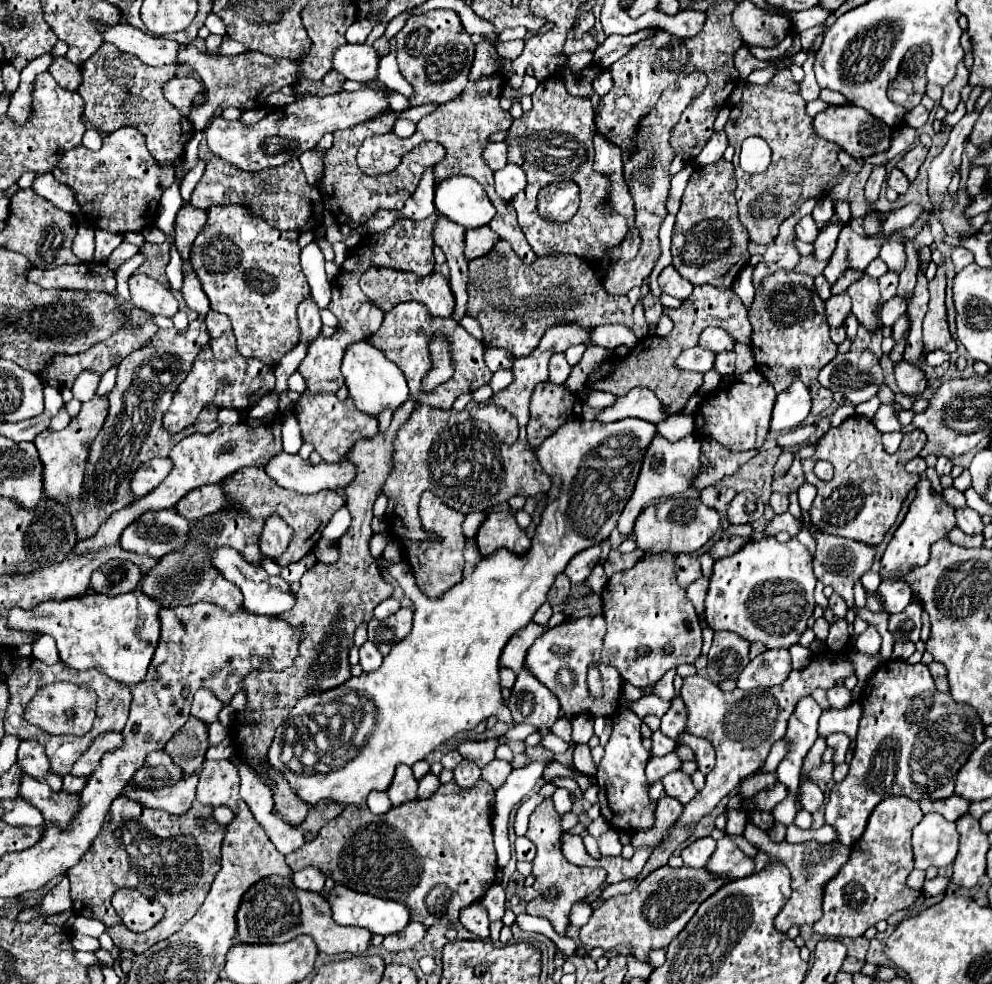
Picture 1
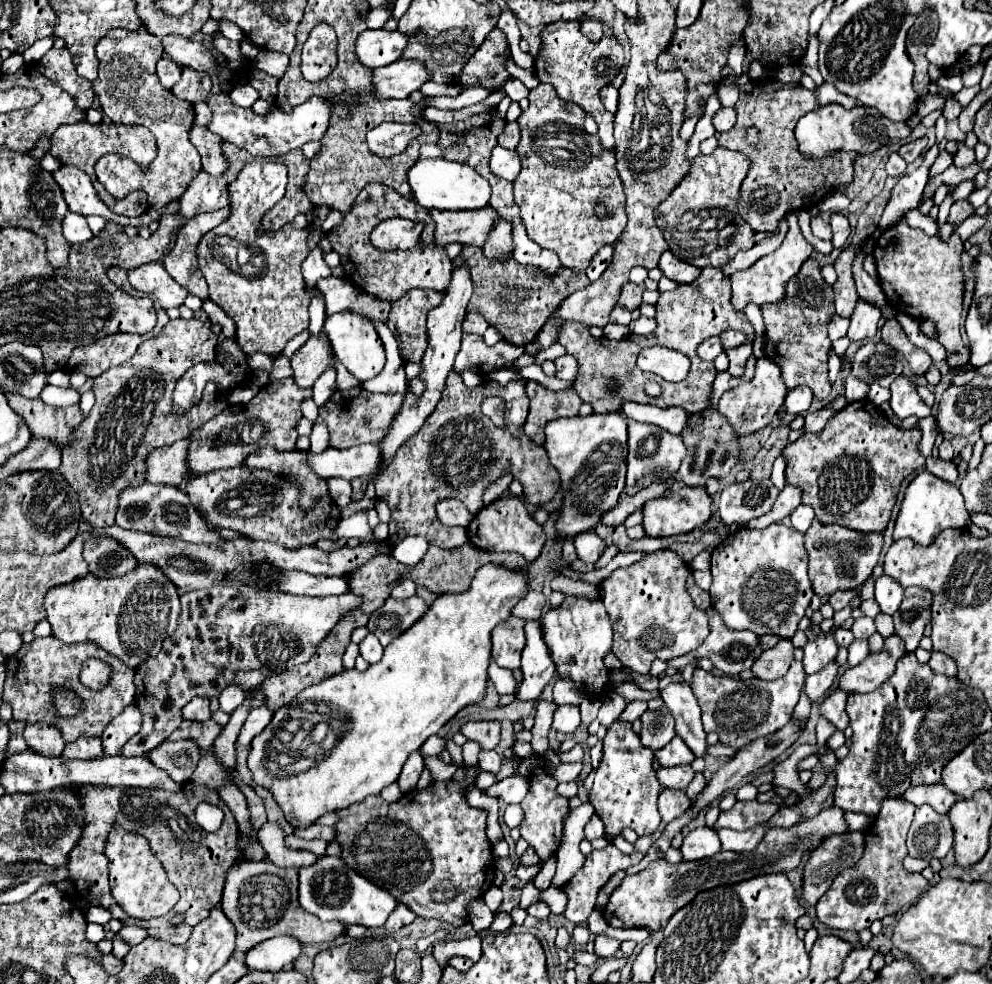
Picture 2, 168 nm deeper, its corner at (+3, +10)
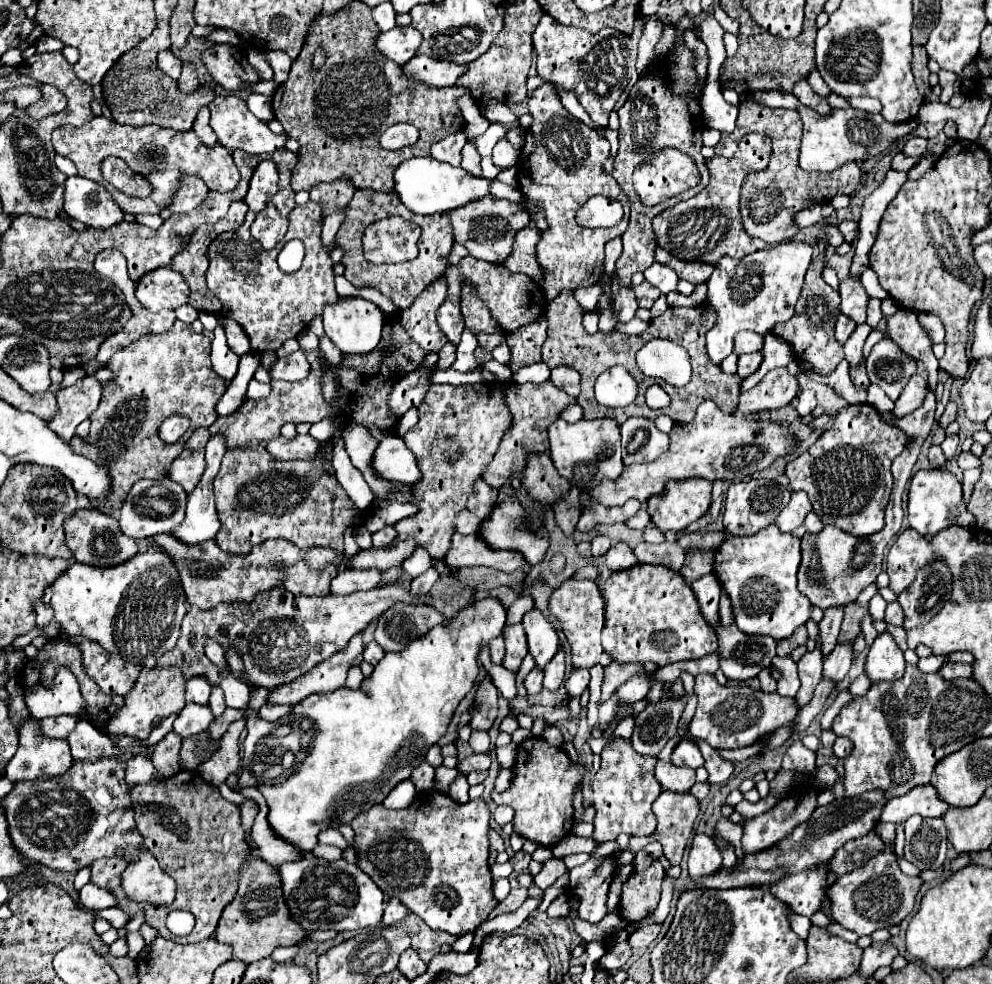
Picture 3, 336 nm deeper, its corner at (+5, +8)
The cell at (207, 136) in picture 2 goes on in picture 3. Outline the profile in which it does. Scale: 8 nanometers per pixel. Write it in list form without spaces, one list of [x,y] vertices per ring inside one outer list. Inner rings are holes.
[[[99,116],[79,128],[59,126],[53,132],[53,148],[57,154],[73,160],[79,176],[85,176],[85,178],[95,180],[97,184],[105,186],[109,190],[109,194],[113,196],[113,200],[119,204],[119,208],[125,214],[133,214],[133,216],[159,214],[171,202],[171,194],[175,194],[175,190],[179,186],[179,174],[195,174],[209,186],[209,190],[215,190],[215,192],[229,192],[239,182],[239,170],[231,158],[231,152],[225,150],[225,146],[221,146],[221,144],[215,144],[213,148],[205,146],[193,130],[189,130],[185,134],[177,134],[173,130],[161,130],[157,126],[133,128],[133,126],[117,124],[105,116]],[[105,156],[123,158],[131,166],[131,170],[147,176],[149,182],[153,184],[151,196],[147,196],[143,200],[129,198],[129,196],[117,192],[107,180],[103,180],[99,166]]]

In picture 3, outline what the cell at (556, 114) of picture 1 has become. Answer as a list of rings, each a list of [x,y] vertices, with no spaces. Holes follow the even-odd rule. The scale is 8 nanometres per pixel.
[[[549,82],[539,86],[533,92],[533,96],[527,102],[527,108],[529,108],[529,114],[533,116],[533,124],[525,132],[525,146],[523,146],[519,162],[517,162],[519,190],[521,190],[519,206],[531,216],[531,220],[535,220],[539,208],[543,208],[545,222],[547,222],[549,228],[541,232],[541,238],[537,242],[537,262],[541,266],[545,266],[551,274],[543,282],[545,298],[551,300],[553,294],[557,294],[557,290],[565,290],[565,288],[575,290],[579,286],[591,286],[591,284],[597,282],[597,278],[601,274],[601,268],[603,268],[603,246],[609,240],[613,240],[617,236],[623,236],[623,232],[627,230],[629,200],[625,198],[625,194],[619,188],[619,184],[615,182],[615,178],[611,174],[607,174],[605,168],[603,168],[605,160],[611,156],[609,142],[603,136],[599,136],[591,126],[587,126],[581,120],[573,118],[573,114],[567,112],[567,108],[559,100],[559,94],[555,92],[555,88]],[[595,194],[601,194],[601,196],[607,196],[611,200],[621,202],[621,206],[625,208],[625,216],[617,226],[613,226],[613,228],[581,228],[575,222],[575,212]]]

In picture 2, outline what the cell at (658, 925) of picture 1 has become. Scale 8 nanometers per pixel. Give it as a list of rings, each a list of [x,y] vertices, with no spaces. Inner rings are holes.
[[[829,806],[817,816],[803,820],[791,828],[771,828],[759,842],[759,846],[751,852],[719,852],[707,860],[679,864],[669,864],[667,860],[651,862],[639,874],[627,876],[623,880],[623,884],[611,894],[603,916],[607,924],[615,928],[647,928],[657,932],[679,908],[689,904],[699,892],[725,884],[737,884],[763,874],[791,872],[803,862],[803,856],[809,856],[809,852],[813,852],[823,840],[843,832],[849,832],[843,808]]]

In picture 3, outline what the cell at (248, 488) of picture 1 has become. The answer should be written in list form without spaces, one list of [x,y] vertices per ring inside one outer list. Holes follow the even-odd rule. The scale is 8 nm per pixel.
[[[297,436],[293,440],[287,438],[277,438],[267,444],[267,452],[277,458],[277,460],[313,460],[317,456],[319,442],[315,438],[307,436]]]

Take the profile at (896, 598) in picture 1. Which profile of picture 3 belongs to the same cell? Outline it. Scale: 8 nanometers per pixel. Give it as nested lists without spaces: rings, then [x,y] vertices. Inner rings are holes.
[[[889,602],[889,604],[887,604],[885,622],[887,622],[887,624],[895,624],[895,626],[901,626],[901,624],[903,624],[903,610],[901,610],[899,602]]]

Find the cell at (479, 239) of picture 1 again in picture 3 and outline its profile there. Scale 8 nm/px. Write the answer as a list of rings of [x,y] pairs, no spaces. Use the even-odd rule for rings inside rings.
[[[533,224],[527,228],[521,228],[513,238],[513,250],[505,258],[503,266],[511,272],[523,272],[533,280],[537,280],[537,284],[541,284],[543,280],[541,280],[539,266],[535,260],[535,250],[533,250],[533,246],[537,244],[537,234],[539,230]]]

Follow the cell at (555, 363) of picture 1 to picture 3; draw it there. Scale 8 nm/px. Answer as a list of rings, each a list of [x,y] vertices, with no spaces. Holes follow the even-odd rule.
[[[555,366],[551,370],[551,382],[567,392],[569,396],[579,396],[579,384],[581,384],[581,374],[569,366]]]

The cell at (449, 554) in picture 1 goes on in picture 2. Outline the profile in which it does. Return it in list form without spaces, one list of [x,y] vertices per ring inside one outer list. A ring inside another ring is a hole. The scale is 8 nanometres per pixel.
[[[441,500],[437,504],[437,514],[439,514],[439,520],[445,524],[445,526],[463,526],[467,528],[473,520],[473,514],[465,508],[465,504],[461,500]]]

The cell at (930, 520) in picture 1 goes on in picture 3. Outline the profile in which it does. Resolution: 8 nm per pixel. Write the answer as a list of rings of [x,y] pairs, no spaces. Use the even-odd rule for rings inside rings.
[[[919,470],[911,478],[909,486],[909,502],[907,502],[907,520],[909,528],[917,530],[921,536],[929,534],[935,536],[941,530],[949,526],[963,526],[963,528],[975,528],[973,516],[967,512],[963,504],[963,490],[961,482],[947,470]]]

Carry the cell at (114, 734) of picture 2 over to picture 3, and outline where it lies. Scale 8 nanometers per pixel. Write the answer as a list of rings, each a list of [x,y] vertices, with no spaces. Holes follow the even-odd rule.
[[[143,668],[135,686],[125,696],[125,706],[117,710],[115,716],[107,722],[109,736],[131,736],[137,740],[145,740],[151,732],[151,722],[155,718],[167,718],[173,712],[179,712],[185,706],[185,680],[181,678],[181,670],[157,670],[157,668]]]

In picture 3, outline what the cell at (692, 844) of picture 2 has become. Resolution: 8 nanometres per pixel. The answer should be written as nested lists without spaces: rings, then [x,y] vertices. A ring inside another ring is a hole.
[[[695,834],[691,848],[689,848],[689,876],[703,878],[719,870],[721,866],[721,852],[713,838],[707,834]]]

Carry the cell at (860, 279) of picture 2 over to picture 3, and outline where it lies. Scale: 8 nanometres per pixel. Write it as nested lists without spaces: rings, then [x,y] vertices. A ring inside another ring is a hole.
[[[869,298],[869,306],[867,306],[867,324],[869,326],[877,326],[881,320],[881,300],[879,298]]]

